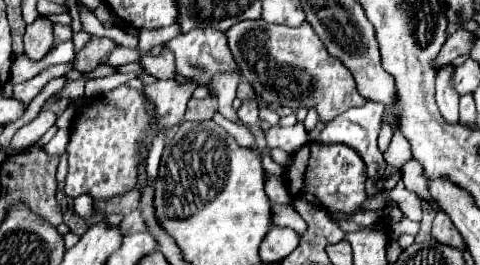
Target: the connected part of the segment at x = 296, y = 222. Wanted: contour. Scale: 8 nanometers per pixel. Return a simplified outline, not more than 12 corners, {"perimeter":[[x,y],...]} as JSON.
{"perimeter":[[273,206],[273,224],[303,234],[307,224],[293,206]]}

